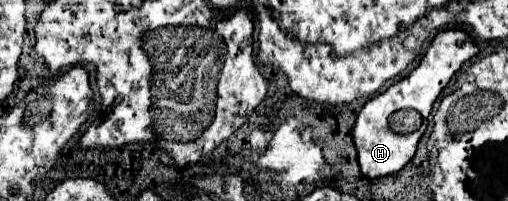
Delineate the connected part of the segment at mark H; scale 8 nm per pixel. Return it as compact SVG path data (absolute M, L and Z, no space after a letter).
M443 30L433 38L433 42L431 42L427 54L423 56L421 64L409 76L405 76L403 80L391 84L385 92L377 94L375 98L371 98L361 108L351 134L353 134L353 142L357 146L357 158L359 158L361 174L365 178L381 178L381 176L389 176L389 174L399 172L413 158L413 154L417 150L417 142L423 136L425 124L417 132L401 136L401 134L395 134L395 132L389 130L387 118L397 110L413 108L423 116L423 120L427 120L427 116L429 116L429 112L433 108L433 102L437 100L441 90L449 84L453 74L469 58L473 58L477 52L479 52L479 48L471 42L471 38L463 30Z

